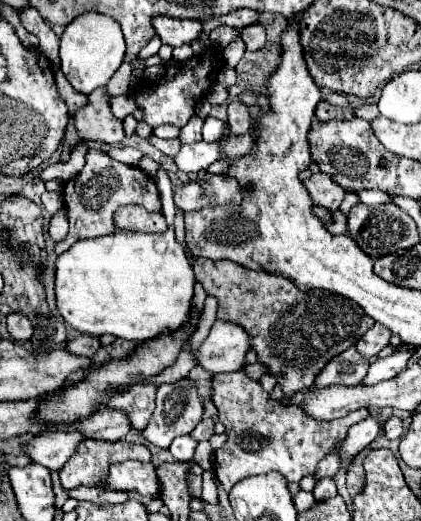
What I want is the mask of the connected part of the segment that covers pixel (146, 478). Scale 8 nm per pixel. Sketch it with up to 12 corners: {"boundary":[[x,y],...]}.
{"boundary":[[113,463],[101,491],[157,497],[153,463]]}

